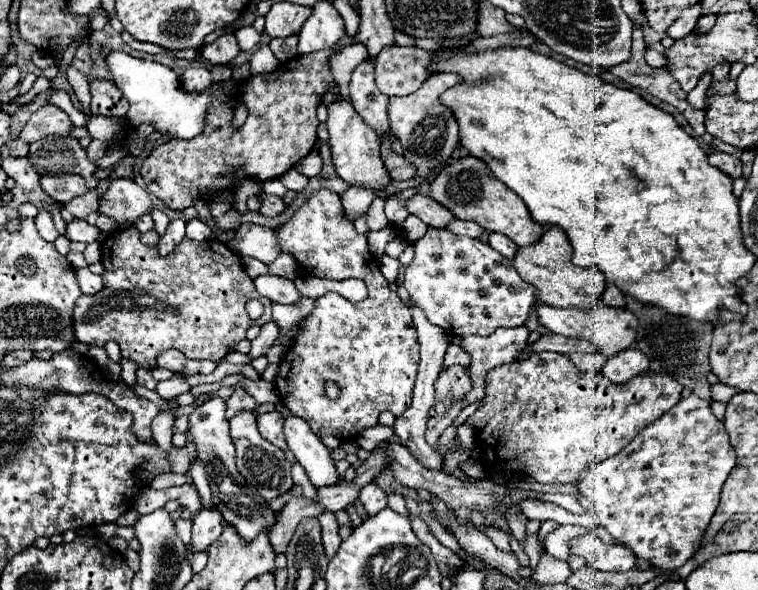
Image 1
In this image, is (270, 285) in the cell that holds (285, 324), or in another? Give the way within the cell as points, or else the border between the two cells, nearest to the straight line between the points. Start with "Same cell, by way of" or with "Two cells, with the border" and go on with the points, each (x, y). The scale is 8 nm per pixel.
Two cells, with the border (273, 301), (278, 302), (279, 304), (291, 305), (297, 304), (297, 302), (299, 302), (301, 298), (304, 297)

